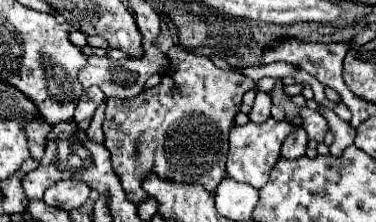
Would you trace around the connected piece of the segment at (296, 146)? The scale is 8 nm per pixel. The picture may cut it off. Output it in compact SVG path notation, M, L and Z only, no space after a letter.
M297 128L297 134L291 134L287 140L285 140L285 146L281 148L281 158L301 158L305 154L305 148L307 148L307 134L301 128Z

